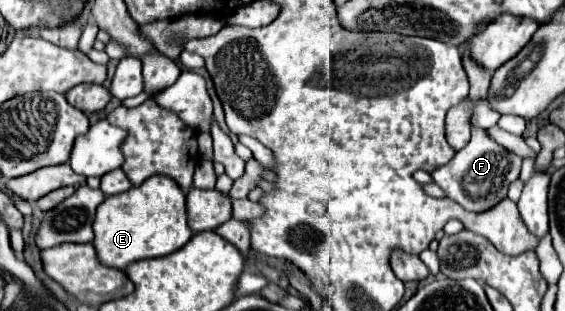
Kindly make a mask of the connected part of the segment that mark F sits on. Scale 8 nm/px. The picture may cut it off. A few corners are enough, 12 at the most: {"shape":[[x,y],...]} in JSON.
{"shape":[[471,127],[468,146],[430,176],[484,212],[506,198],[520,158]]}

